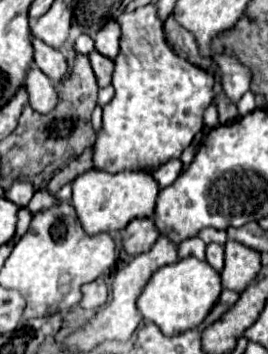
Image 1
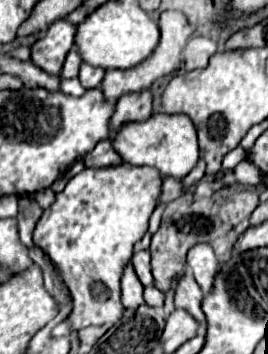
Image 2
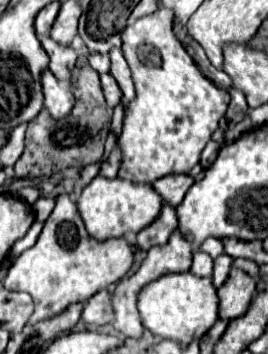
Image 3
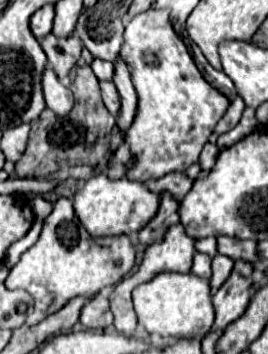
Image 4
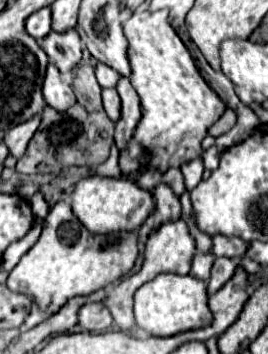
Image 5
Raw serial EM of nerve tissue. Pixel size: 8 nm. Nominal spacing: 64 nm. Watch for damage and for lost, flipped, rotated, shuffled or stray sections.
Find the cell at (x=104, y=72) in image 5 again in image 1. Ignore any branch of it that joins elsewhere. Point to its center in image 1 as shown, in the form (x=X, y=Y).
(x=84, y=45)

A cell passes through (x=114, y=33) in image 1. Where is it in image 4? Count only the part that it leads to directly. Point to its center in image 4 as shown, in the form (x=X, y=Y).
(x=124, y=84)

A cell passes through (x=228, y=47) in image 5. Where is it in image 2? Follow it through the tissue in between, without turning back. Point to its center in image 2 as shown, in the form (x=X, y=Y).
(x=8, y=249)

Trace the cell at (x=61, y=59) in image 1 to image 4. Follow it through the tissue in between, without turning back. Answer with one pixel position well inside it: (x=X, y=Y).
(x=63, y=53)

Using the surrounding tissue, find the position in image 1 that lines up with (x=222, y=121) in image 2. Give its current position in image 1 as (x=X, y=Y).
(x=55, y=236)

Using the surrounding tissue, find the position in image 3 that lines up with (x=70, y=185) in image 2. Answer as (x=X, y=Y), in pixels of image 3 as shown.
(x=200, y=150)

